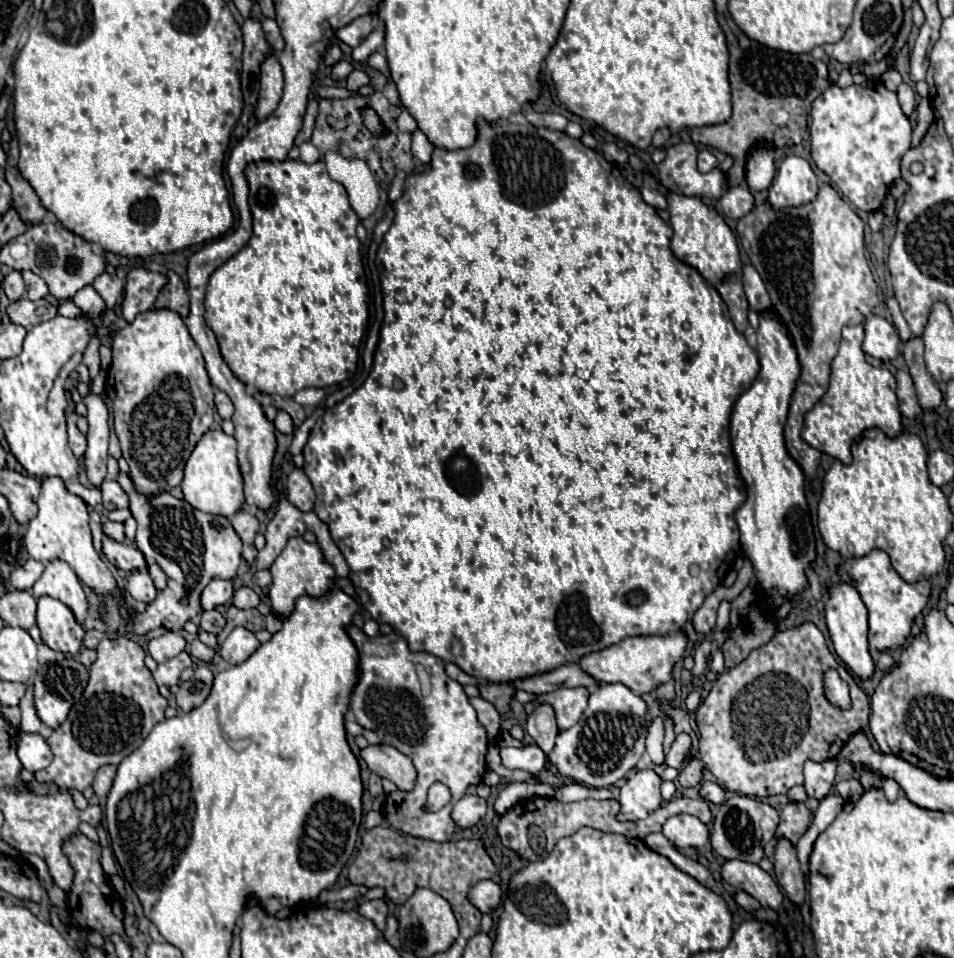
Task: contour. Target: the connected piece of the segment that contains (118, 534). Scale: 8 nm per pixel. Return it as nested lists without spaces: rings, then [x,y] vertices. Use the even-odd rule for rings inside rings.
[[[104,520],[104,526],[102,526],[102,532],[112,538],[114,542],[126,542],[124,538],[124,526],[120,522],[110,522],[110,520]]]

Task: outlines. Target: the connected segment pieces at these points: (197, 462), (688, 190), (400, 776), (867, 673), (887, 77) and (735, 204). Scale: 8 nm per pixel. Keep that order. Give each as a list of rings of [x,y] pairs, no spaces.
[[[208,430],[196,442],[184,466],[184,480],[180,484],[184,500],[202,512],[232,516],[244,506],[244,482],[236,460],[236,440],[222,430]]]
[[[680,142],[668,148],[666,158],[658,166],[660,182],[676,194],[720,198],[728,186],[726,174],[714,168],[706,174],[696,168],[698,148],[692,142]]]
[[[368,744],[360,750],[362,760],[366,766],[382,778],[394,782],[400,790],[412,790],[416,780],[416,770],[412,768],[412,760],[398,752],[388,744]]]
[[[838,584],[830,590],[830,600],[826,602],[826,624],[830,630],[830,638],[834,644],[836,654],[840,660],[858,676],[858,678],[872,678],[874,674],[874,660],[868,652],[868,610],[860,600],[860,594],[850,584]]]
[[[892,68],[892,70],[888,70],[888,72],[882,74],[882,82],[884,82],[884,86],[888,90],[896,90],[898,84],[902,82],[902,76],[900,76],[900,72],[896,68]]]
[[[734,186],[730,188],[718,201],[719,211],[728,218],[742,218],[746,216],[754,206],[754,198],[746,186]]]

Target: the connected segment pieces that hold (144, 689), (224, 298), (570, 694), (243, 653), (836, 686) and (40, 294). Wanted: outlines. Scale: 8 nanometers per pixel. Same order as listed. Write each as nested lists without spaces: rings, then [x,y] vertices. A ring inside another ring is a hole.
[[[118,634],[114,640],[104,638],[96,650],[98,658],[90,666],[90,680],[80,704],[70,710],[66,724],[48,738],[54,760],[48,768],[34,774],[38,782],[54,782],[62,790],[74,788],[82,792],[92,784],[100,766],[120,764],[144,742],[154,724],[164,720],[168,702],[160,696],[150,670],[144,666],[144,648],[132,638]]]
[[[252,162],[246,168],[254,232],[250,242],[214,270],[206,288],[205,322],[216,334],[232,374],[266,394],[294,396],[304,388],[326,388],[348,380],[358,366],[358,348],[368,324],[366,284],[356,236],[358,216],[342,184],[332,180],[324,162]]]
[[[578,686],[578,688],[560,688],[548,694],[536,694],[536,698],[532,702],[526,702],[526,714],[532,714],[540,704],[550,704],[556,712],[556,722],[558,722],[558,730],[568,730],[570,726],[574,726],[582,712],[586,710],[588,704],[588,688],[586,686]]]
[[[236,626],[228,638],[224,640],[224,644],[220,646],[220,656],[230,664],[242,664],[246,658],[250,658],[250,654],[260,646],[258,638],[248,632],[244,626]]]
[[[828,670],[826,676],[824,676],[824,682],[828,684],[828,688],[826,688],[828,700],[832,700],[832,704],[840,704],[840,708],[848,708],[848,704],[850,704],[848,686],[838,676],[838,672],[836,670]]]
[[[24,270],[22,272],[22,278],[24,278],[24,284],[26,284],[26,296],[30,298],[30,300],[40,300],[40,298],[44,298],[46,294],[48,294],[48,286],[46,286],[46,282],[40,278],[40,276],[36,276],[34,272],[30,272],[30,270]]]

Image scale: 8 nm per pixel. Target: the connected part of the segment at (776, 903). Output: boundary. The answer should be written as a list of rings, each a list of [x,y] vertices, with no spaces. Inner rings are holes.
[[[728,860],[722,866],[722,878],[736,890],[744,890],[746,894],[754,896],[764,908],[778,910],[784,902],[778,884],[772,880],[768,872],[764,872],[756,864],[742,860]]]

